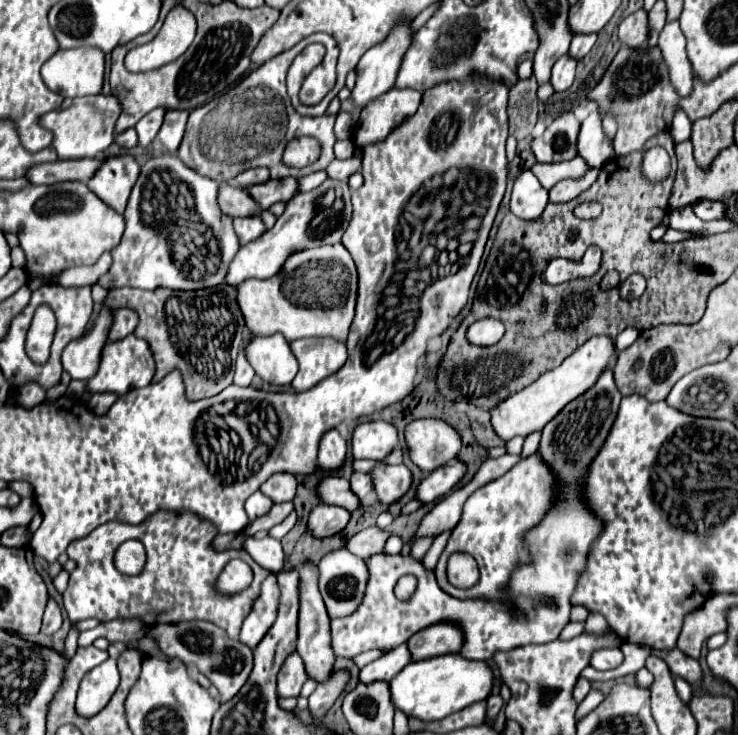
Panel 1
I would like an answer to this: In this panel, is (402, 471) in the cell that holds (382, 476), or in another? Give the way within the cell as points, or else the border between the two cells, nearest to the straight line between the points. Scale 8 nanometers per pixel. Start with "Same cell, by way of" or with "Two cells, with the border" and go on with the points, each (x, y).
Same cell, by way of (392, 474)

